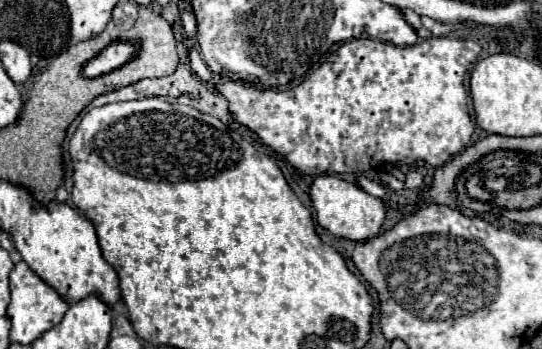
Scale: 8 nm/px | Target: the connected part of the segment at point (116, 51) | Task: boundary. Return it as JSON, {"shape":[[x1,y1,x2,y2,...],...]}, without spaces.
{"shape":[[115,41,109,47,105,47,97,57,87,61,83,75,85,77,99,77,103,73,115,71,121,65,125,65,135,53,135,45,129,41]]}

